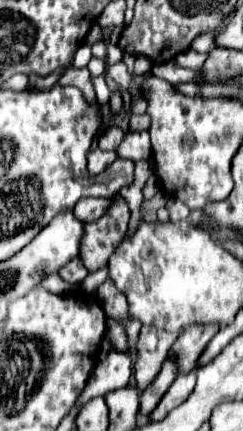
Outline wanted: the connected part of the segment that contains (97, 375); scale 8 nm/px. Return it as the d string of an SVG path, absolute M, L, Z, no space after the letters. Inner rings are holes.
M110 351L104 361L98 361L98 365L94 367L94 373L90 373L90 381L86 383L86 389L82 391L82 395L78 397L78 403L74 403L74 407L82 409L90 399L102 397L110 389L126 387L130 375L132 375L130 355Z

